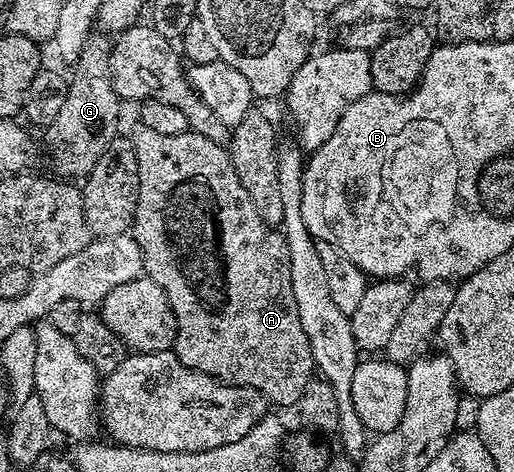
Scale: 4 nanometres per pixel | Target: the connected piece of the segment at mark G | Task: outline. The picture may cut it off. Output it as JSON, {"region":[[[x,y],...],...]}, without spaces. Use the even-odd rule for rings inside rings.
{"region":[[[93,31],[87,36],[83,50],[76,64],[73,66],[74,77],[68,81],[68,99],[64,99],[64,107],[60,107],[60,115],[51,125],[45,126],[46,149],[50,152],[50,161],[54,164],[53,172],[62,179],[85,179],[96,167],[96,159],[104,155],[108,146],[115,144],[118,133],[118,105],[120,98],[114,89],[113,79],[110,74],[110,54],[112,41],[105,32]]]}

